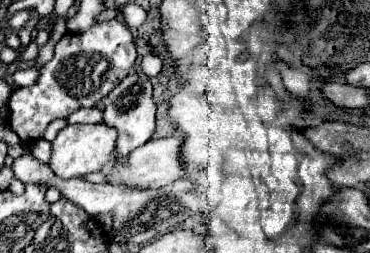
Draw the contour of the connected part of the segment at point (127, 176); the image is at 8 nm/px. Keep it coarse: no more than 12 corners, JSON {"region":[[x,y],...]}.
{"region":[[181,135],[151,139],[109,183],[161,189],[187,177]]}

